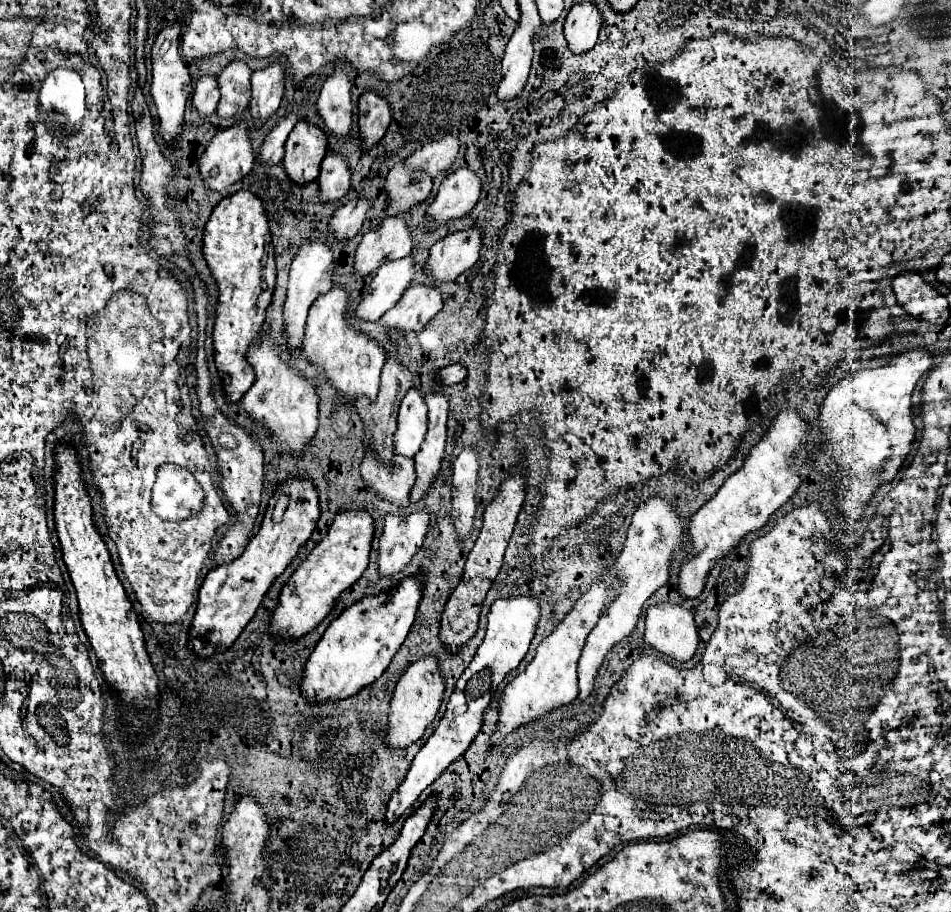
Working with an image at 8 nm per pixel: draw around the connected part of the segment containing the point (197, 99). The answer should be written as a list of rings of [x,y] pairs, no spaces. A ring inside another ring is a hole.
[[[201,75],[195,83],[193,105],[201,115],[213,115],[219,103],[219,83],[215,75]]]

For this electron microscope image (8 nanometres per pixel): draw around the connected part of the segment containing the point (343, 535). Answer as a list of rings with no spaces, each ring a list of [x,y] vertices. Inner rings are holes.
[[[363,509],[339,511],[335,515],[327,535],[311,549],[305,561],[299,563],[289,583],[285,583],[281,591],[279,607],[275,609],[271,619],[273,631],[279,637],[297,639],[301,635],[307,635],[313,627],[317,627],[327,617],[337,597],[347,587],[351,587],[367,569],[373,533],[375,533],[375,519]]]

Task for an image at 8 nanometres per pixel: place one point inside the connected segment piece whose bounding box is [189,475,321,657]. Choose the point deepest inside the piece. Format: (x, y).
(230, 595)

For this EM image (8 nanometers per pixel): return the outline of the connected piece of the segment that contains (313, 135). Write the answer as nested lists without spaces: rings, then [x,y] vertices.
[[[299,121],[285,143],[283,167],[295,183],[309,183],[309,181],[315,181],[319,177],[321,161],[323,161],[325,153],[327,153],[327,135],[317,125],[311,125],[307,121]]]

